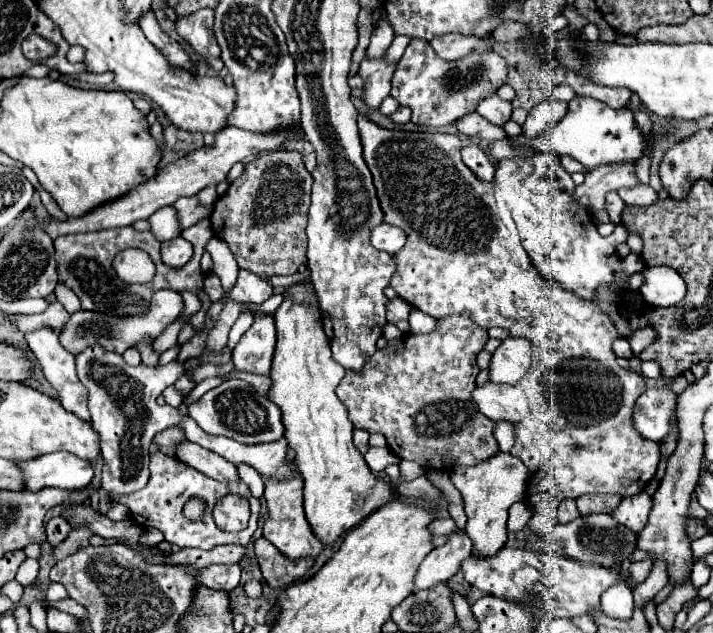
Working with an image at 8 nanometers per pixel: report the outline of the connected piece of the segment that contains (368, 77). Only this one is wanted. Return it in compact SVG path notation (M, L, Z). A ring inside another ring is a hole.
M365 56L359 66L359 76L365 80L363 100L377 108L385 96L391 92L391 78L397 68L397 62L387 62L385 58L369 58Z

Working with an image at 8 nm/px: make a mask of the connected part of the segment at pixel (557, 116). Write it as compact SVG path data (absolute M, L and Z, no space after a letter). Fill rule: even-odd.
M547 100L533 106L523 124L525 136L533 138L539 134L545 134L545 130L549 130L557 120L561 120L565 112L567 112L567 102L561 102L561 100Z

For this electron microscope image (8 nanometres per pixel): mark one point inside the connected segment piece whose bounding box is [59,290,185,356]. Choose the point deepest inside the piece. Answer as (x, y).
(85, 328)

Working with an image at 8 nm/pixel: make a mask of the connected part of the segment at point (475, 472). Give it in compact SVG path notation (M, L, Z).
M497 452L487 460L469 466L469 468L455 468L451 472L451 482L461 492L465 502L467 526L465 532L473 540L473 554L493 556L507 540L507 516L511 504L525 500L527 482L529 482L529 468L509 452Z

